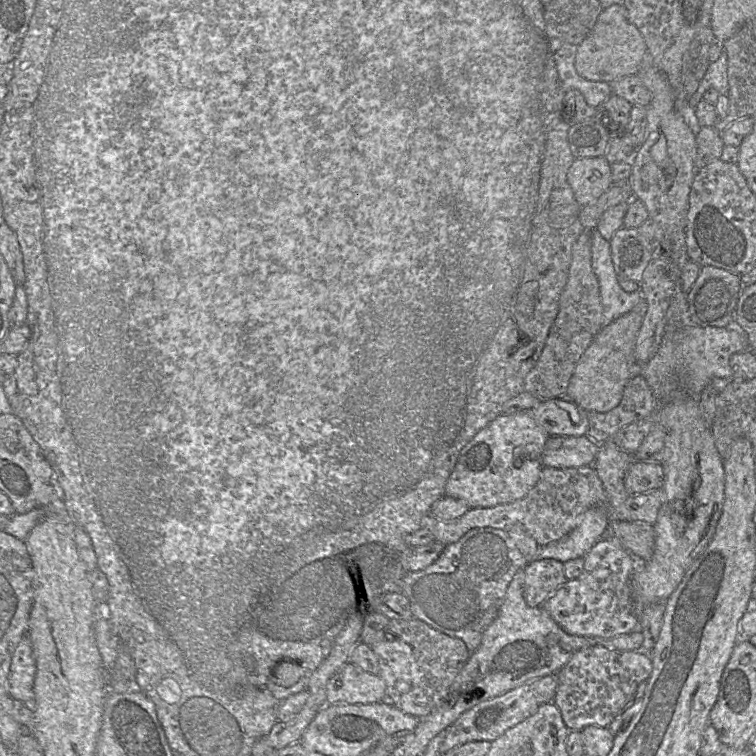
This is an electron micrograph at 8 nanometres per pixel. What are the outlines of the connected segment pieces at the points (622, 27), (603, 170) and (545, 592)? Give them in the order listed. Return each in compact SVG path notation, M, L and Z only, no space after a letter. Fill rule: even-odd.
M614 4L601 11L590 34L578 45L574 66L586 80L612 83L622 77L636 75L645 53L645 41L630 22L625 7Z
M604 156L576 158L568 170L568 183L577 202L587 206L613 184L611 164Z
M551 558L528 563L524 572L523 596L530 607L540 607L567 581L563 563Z

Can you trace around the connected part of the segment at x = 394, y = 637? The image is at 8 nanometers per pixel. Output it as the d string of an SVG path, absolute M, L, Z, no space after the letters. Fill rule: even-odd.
M416 618L389 620L385 633L383 631L383 639L371 646L379 661L379 676L386 684L386 696L382 702L391 704L416 718L426 716L443 702L451 684L469 659L470 653L462 640L439 632Z

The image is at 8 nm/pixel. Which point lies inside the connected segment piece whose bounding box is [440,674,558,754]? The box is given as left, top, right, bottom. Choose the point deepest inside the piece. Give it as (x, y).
(488, 720)

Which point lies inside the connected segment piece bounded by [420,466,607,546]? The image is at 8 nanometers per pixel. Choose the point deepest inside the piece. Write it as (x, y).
(549, 511)

